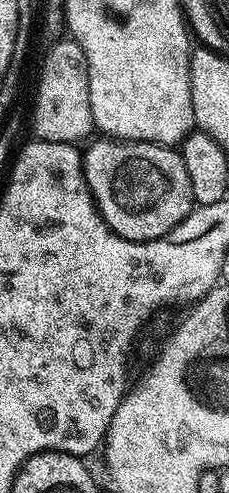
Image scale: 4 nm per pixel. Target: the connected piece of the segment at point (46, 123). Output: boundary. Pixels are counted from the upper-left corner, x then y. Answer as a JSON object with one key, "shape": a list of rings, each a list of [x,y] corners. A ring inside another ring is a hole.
{"shape":[[[60,39],[52,46],[40,65],[34,88],[36,106],[32,109],[32,129],[39,140],[71,145],[80,143],[88,132],[93,132],[88,64],[82,47],[78,47],[76,41]]]}

